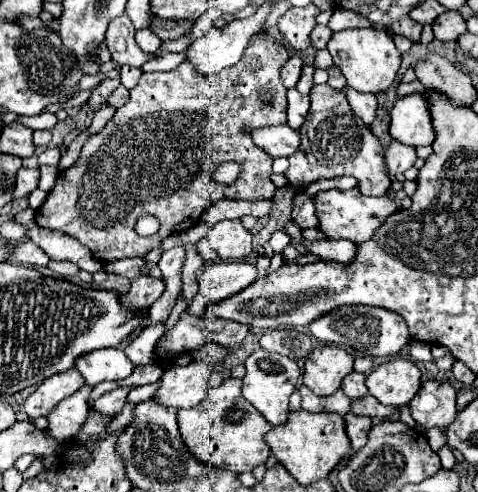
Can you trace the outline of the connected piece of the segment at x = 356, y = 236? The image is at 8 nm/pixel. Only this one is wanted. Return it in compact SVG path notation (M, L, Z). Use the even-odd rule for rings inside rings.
M358 188L354 190L326 190L326 192L318 192L314 196L314 204L316 204L316 216L318 216L318 228L326 234L328 240L340 240L346 238L350 242L354 242L356 246L368 242L374 232L384 224L384 220L394 214L398 210L396 202L390 196L380 196L380 198L372 198L372 196L364 196Z

